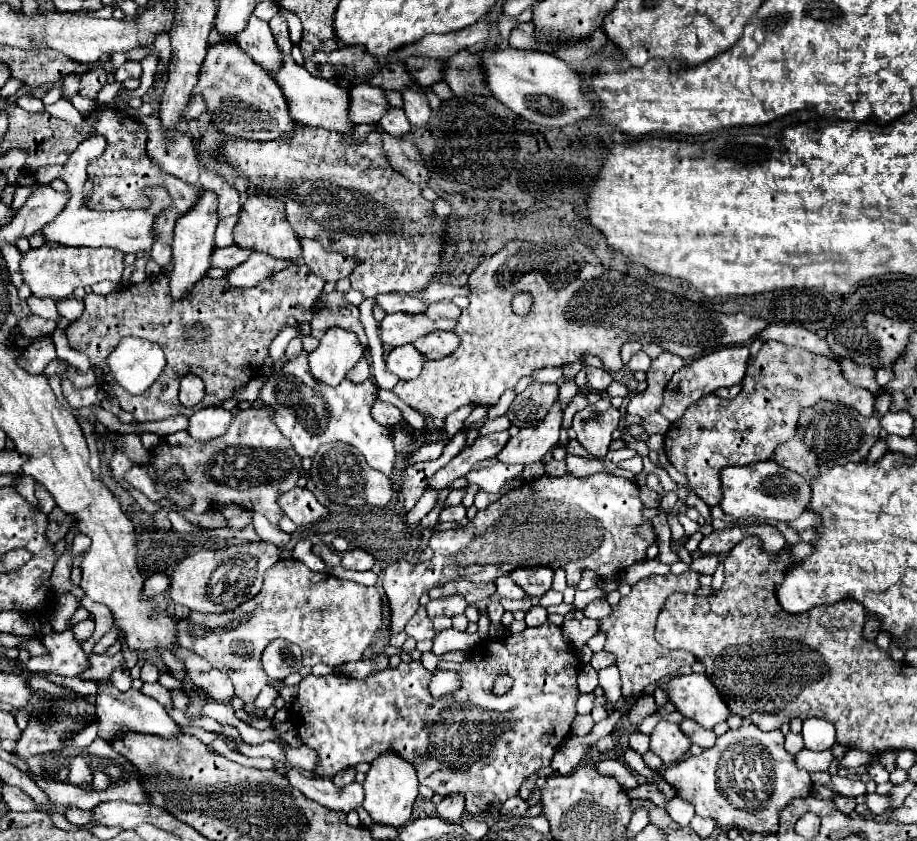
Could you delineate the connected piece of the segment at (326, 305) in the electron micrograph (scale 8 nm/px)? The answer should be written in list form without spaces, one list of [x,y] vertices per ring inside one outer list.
[[[341,292],[323,294],[321,302],[323,302],[323,310],[319,314],[315,314],[311,320],[311,336],[321,338],[327,328],[339,326],[339,328],[355,332],[359,336],[363,348],[367,348],[367,336],[365,336],[361,318],[359,318],[359,308],[349,304]]]

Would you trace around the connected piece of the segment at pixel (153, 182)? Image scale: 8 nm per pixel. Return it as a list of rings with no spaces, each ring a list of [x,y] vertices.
[[[107,108],[105,112],[101,112],[99,120],[95,122],[95,134],[103,134],[107,138],[107,148],[105,148],[105,152],[99,158],[95,158],[95,160],[89,162],[89,176],[95,180],[93,208],[101,210],[101,212],[123,210],[123,208],[131,208],[131,210],[147,208],[151,202],[145,196],[143,188],[161,186],[161,188],[165,188],[169,192],[173,204],[169,206],[169,210],[165,210],[159,216],[159,220],[157,220],[157,232],[161,234],[159,240],[171,244],[171,234],[173,234],[175,222],[195,206],[195,202],[197,202],[197,198],[201,194],[201,188],[197,188],[193,184],[187,184],[187,182],[183,182],[183,180],[179,180],[179,178],[163,172],[159,166],[155,166],[147,158],[147,150],[145,150],[147,136],[145,136],[141,124],[135,122],[135,120],[131,120],[131,118],[127,118],[121,110]]]

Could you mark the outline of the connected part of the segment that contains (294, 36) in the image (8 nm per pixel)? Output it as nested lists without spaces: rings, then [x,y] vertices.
[[[281,8],[281,14],[283,14],[283,16],[287,18],[287,22],[289,22],[289,30],[291,30],[291,42],[293,42],[295,46],[299,46],[301,36],[303,36],[303,26],[301,26],[299,16],[297,16],[297,14],[293,14],[293,12],[289,12],[289,10],[283,10],[283,8]]]

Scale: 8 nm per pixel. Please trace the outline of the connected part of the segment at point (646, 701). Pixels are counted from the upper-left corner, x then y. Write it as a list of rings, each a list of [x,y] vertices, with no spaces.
[[[643,694],[643,698],[629,710],[629,720],[633,722],[633,724],[641,724],[647,716],[651,716],[651,714],[655,714],[657,712],[657,704],[655,704],[655,698],[653,698],[653,694]]]

